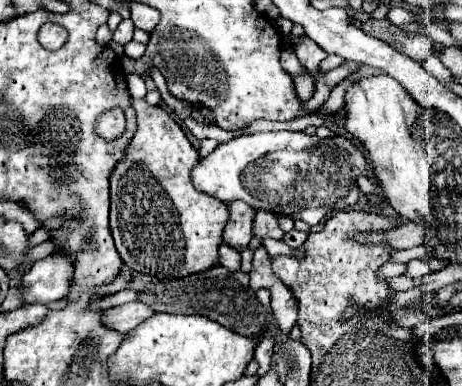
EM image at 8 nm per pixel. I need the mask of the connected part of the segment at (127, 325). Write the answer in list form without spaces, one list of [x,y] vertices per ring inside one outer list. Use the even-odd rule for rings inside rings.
[[[129,302],[123,306],[115,306],[105,314],[105,324],[111,326],[113,330],[119,332],[131,332],[133,328],[137,328],[141,322],[145,322],[145,318],[151,318],[155,312],[149,310],[149,306],[145,306],[143,302]]]

